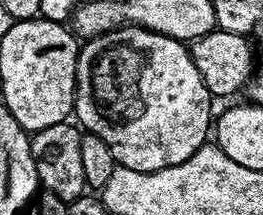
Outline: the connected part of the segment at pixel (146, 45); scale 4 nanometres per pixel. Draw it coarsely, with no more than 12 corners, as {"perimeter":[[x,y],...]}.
{"perimeter":[[123,26],[86,39],[78,125],[153,172],[208,141],[190,49]]}

